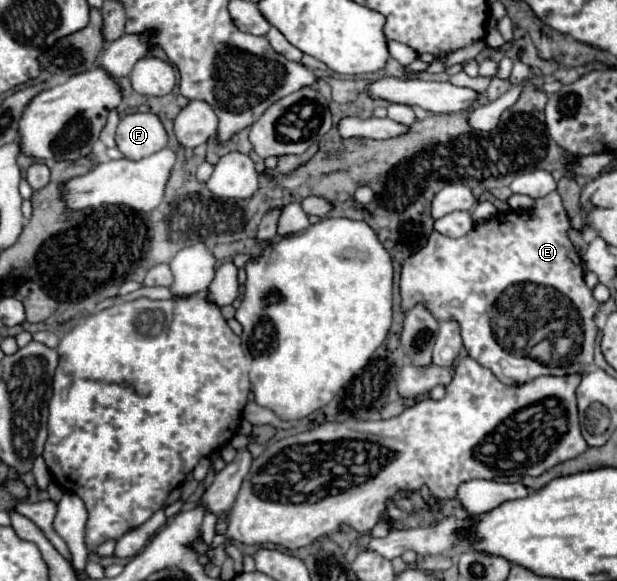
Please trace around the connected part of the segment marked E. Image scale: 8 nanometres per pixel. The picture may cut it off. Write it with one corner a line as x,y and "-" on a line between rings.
550,192
548,196
538,198
530,212
510,210
498,214
476,224
466,236
450,238
434,232
430,234
430,242
402,266
402,310
406,312
414,304
426,302
438,320
458,318
468,356
492,370
504,384
526,384
542,374
584,374
586,366
594,360
594,344
598,336
594,316
598,312
598,302
584,284
582,258
566,236
568,228
570,222
558,192

